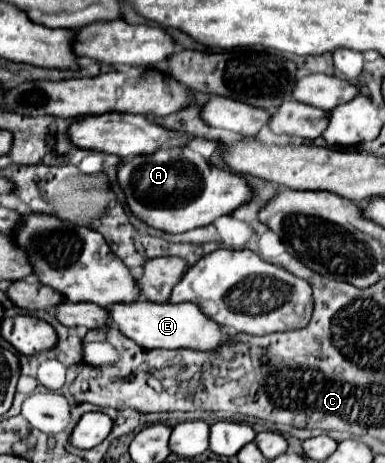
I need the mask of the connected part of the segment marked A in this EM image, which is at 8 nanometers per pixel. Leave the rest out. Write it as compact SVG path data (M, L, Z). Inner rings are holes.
M163 149L155 155L137 155L131 159L125 159L123 165L119 165L119 185L127 197L127 205L141 221L147 225L165 231L165 233L185 233L189 229L211 225L215 219L223 215L231 215L241 205L249 203L253 199L253 189L245 181L243 175L233 173L229 169L213 167L205 157L195 153L193 149Z

